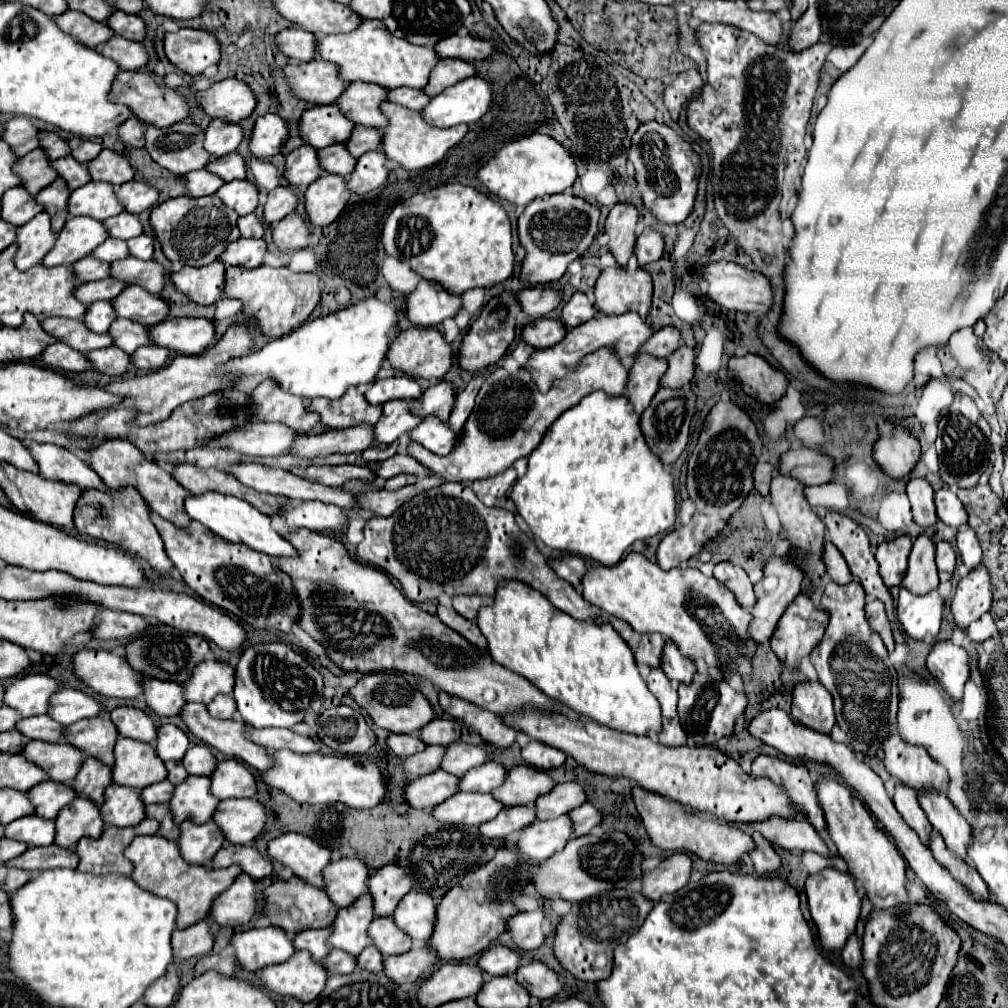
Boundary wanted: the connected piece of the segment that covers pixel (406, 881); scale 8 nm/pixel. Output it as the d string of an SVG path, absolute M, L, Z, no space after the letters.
M384 866L370 874L366 886L374 900L374 914L392 916L400 898L412 890L412 878L400 866Z

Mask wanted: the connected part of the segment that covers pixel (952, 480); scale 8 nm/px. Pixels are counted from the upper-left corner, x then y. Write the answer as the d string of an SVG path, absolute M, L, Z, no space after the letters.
M956 392L956 398L950 410L938 424L936 452L940 458L940 476L950 488L972 488L990 460L990 426L978 412L974 400L962 392Z

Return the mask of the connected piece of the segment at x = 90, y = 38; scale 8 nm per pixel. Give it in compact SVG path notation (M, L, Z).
M76 10L62 12L60 16L54 16L54 20L62 32L68 32L88 48L96 48L112 38L112 30L104 22L96 22Z

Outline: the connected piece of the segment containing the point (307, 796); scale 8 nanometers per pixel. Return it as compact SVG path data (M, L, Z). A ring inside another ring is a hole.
M268 750L274 766L260 772L262 782L268 788L276 788L288 794L298 804L346 804L356 810L374 808L388 794L388 784L374 762L360 764L350 756L328 756L320 752L296 754L292 750Z

